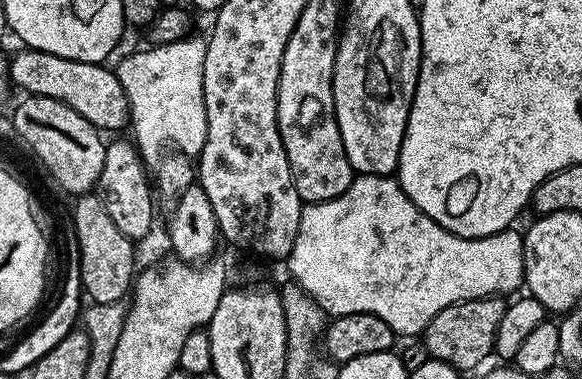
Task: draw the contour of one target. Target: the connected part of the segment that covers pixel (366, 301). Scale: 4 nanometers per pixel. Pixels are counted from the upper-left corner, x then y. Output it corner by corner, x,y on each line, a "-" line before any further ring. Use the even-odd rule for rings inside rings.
364,174
355,176
354,182
348,187
348,191
344,191
336,199
303,204
299,230
296,231
295,245
291,249
288,264
290,264
290,273
294,276
291,277
293,284
301,287
331,318
352,315
353,313
376,315
380,319
384,319
384,323
388,323
388,327
392,327
392,331
399,338
414,339
425,333
428,323
432,323
432,319
436,315
440,315
440,311
444,311
444,307
457,305
459,301
471,301
481,297
496,297
507,295
506,293
514,295
523,288
526,279
527,250
522,248
523,234
517,233
516,230
517,228
511,227
487,237
461,237
455,233
450,233
444,227
440,227
440,223
436,223
431,217
424,215
424,211
420,211
416,207
416,203
412,203
408,199
408,195
402,189
402,184
393,176
-
370,281
383,281
382,293
373,293
372,290
366,289
369,287

